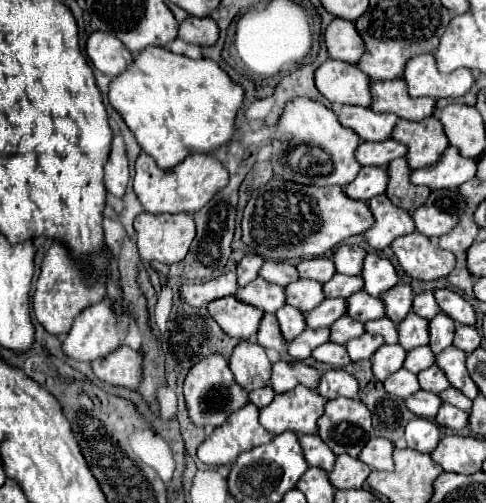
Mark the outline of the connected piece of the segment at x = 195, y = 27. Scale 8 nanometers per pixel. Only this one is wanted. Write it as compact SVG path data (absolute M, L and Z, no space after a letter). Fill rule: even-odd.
M188 16L178 28L178 38L198 46L214 46L218 40L218 26L212 18Z

